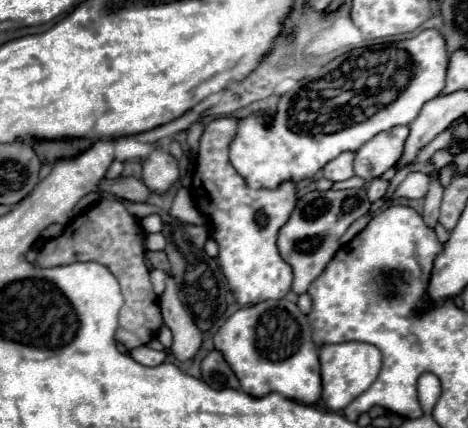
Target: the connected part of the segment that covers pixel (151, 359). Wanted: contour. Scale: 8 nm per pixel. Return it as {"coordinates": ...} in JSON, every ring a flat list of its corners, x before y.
{"coordinates":[[146,345,132,349,130,355,132,355,132,359,136,359,138,363,148,365,148,367,154,367,154,365,160,365,160,363,166,361,166,353,164,351,154,351,154,349,146,347]]}

